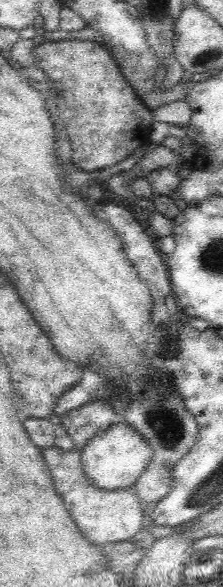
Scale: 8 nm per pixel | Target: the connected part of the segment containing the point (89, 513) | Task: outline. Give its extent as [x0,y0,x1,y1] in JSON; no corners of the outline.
[40,446,148,545]

